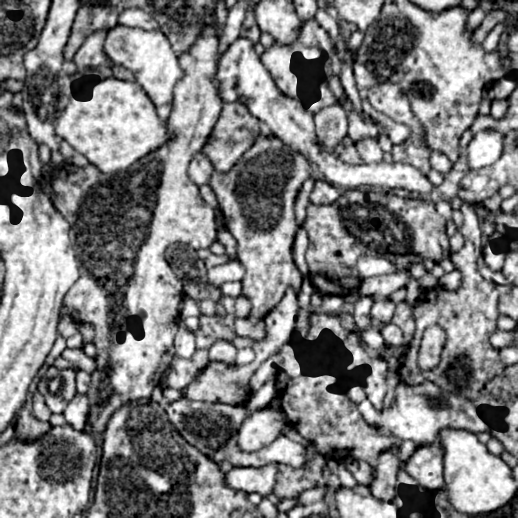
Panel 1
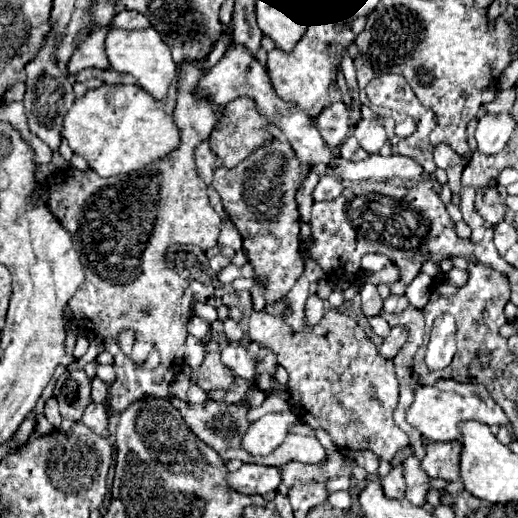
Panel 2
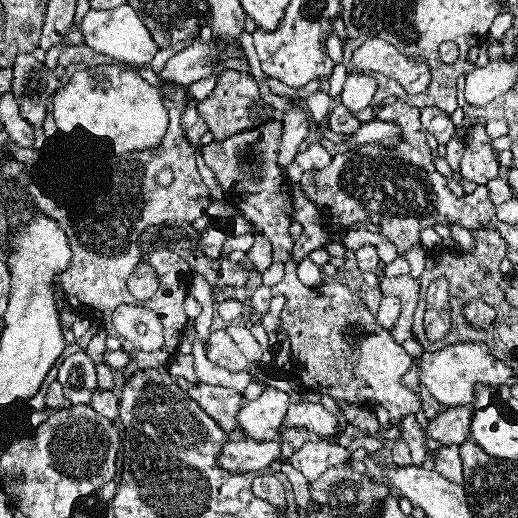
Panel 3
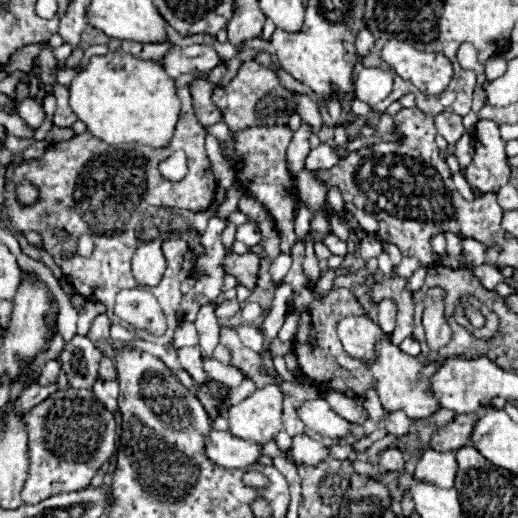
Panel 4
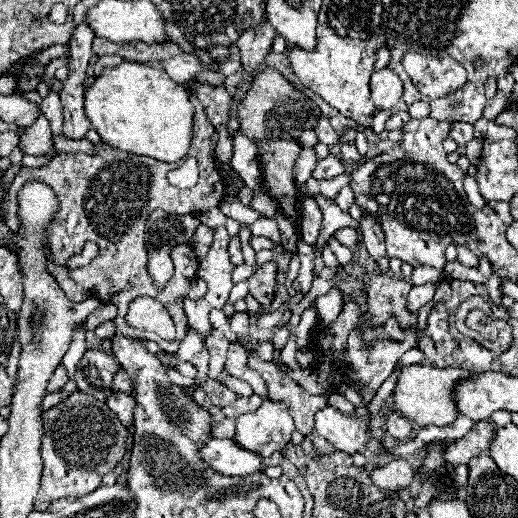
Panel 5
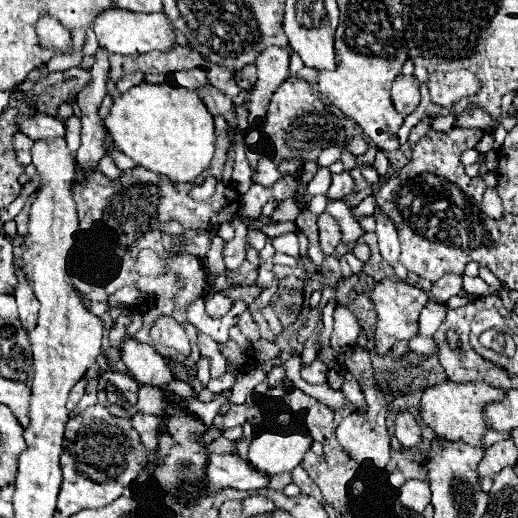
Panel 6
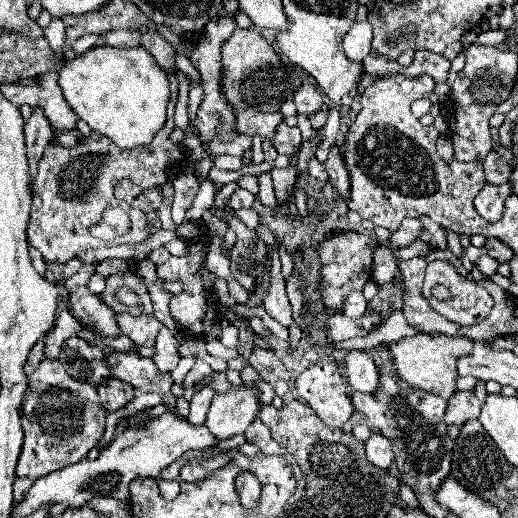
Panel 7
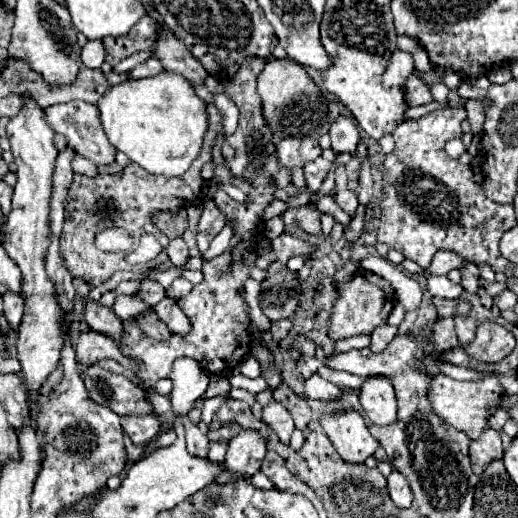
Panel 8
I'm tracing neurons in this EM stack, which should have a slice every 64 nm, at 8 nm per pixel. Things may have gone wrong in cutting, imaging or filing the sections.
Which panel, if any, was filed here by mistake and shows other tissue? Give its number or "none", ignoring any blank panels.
none

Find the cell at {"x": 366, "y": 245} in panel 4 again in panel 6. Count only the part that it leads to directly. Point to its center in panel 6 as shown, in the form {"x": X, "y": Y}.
{"x": 389, "y": 238}

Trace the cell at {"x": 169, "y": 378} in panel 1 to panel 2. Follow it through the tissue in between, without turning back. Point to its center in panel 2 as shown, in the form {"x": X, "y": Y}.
{"x": 212, "y": 375}

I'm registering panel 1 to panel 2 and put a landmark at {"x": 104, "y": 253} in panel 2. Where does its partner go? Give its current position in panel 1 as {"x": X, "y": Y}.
{"x": 98, "y": 249}

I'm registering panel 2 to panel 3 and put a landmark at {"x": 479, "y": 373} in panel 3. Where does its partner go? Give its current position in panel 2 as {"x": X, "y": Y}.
{"x": 476, "y": 415}

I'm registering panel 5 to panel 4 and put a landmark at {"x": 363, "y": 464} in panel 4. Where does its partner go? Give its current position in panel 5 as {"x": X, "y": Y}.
{"x": 372, "y": 472}

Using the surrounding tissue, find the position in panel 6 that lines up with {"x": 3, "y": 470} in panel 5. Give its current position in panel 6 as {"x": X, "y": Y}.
{"x": 21, "y": 485}

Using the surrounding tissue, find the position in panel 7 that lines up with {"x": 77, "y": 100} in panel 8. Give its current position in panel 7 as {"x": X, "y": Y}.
{"x": 44, "y": 77}

